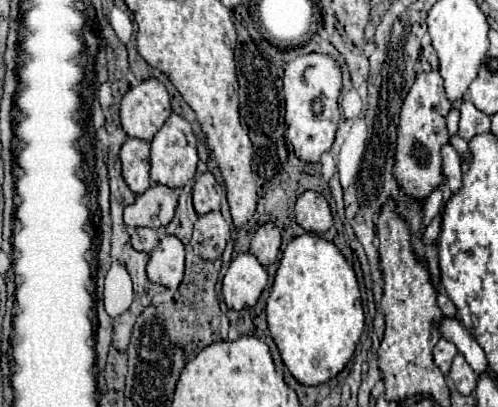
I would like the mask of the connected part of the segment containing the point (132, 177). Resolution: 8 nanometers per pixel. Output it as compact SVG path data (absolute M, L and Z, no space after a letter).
M127 138L121 152L121 168L123 168L123 180L127 186L141 194L151 186L149 180L149 144L139 138Z

